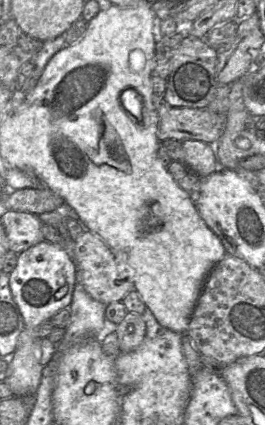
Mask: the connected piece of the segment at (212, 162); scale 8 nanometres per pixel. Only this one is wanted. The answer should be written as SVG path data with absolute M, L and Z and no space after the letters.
M186 139L182 141L182 151L182 162L201 178L219 169L215 153L208 143Z

